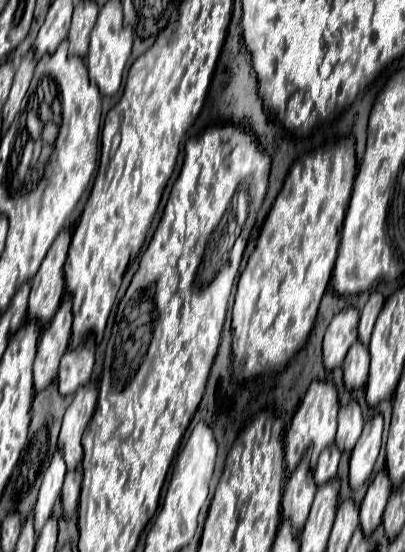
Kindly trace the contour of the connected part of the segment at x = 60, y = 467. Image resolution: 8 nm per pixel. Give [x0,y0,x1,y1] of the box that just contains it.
[33,448,67,532]

